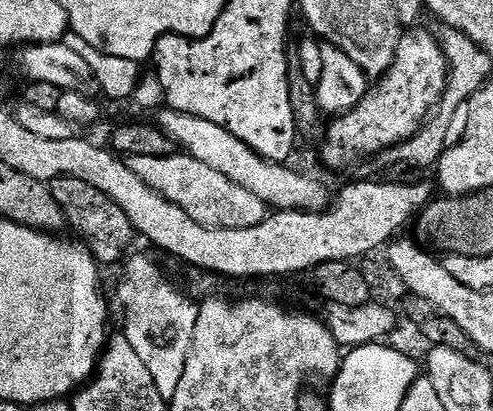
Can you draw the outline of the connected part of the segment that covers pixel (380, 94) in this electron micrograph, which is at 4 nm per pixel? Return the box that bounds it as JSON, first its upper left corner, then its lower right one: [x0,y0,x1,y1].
[321,30,448,168]

